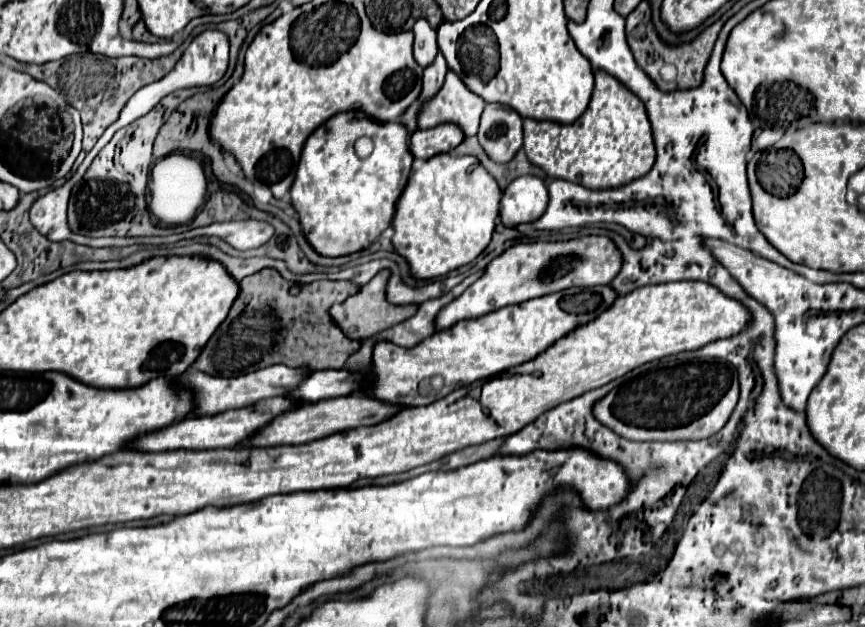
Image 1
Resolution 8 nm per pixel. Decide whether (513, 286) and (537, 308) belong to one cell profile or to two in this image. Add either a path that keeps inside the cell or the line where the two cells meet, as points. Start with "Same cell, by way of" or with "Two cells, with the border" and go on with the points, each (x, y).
Two cells, with the border (486, 315), (510, 305), (519, 305), (524, 303), (524, 301), (545, 297), (549, 294), (559, 293), (571, 288)

